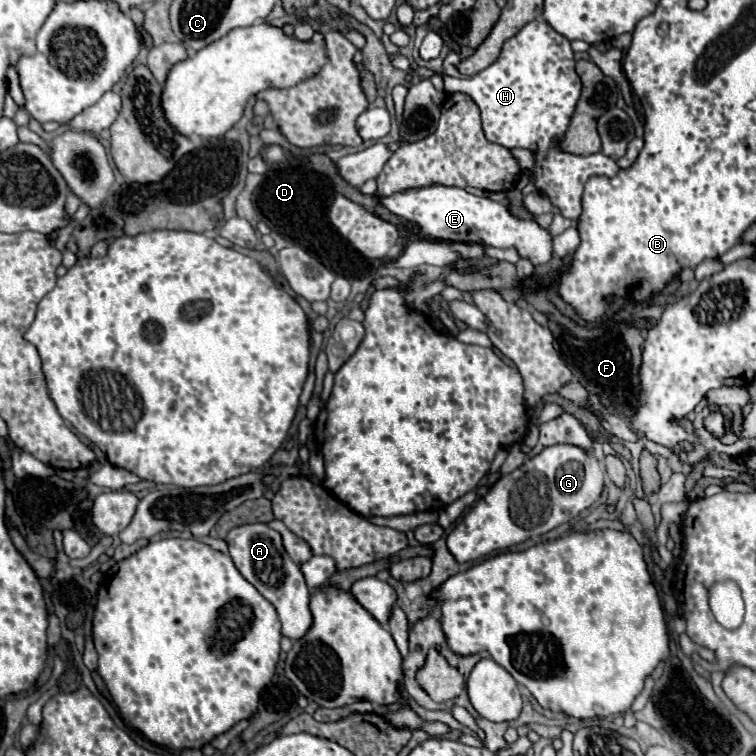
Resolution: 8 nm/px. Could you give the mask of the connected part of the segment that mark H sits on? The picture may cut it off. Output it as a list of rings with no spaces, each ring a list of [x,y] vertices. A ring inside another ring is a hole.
[[[532,21],[522,27],[504,49],[494,65],[476,73],[474,77],[444,75],[444,91],[460,91],[470,95],[482,113],[482,127],[486,139],[508,149],[524,147],[536,155],[534,181],[536,187],[548,195],[552,205],[566,217],[580,217],[580,199],[584,183],[594,175],[616,175],[620,169],[614,159],[602,155],[578,157],[564,153],[556,143],[564,135],[572,111],[578,103],[582,83],[574,71],[574,53],[570,41],[556,33],[544,21]]]

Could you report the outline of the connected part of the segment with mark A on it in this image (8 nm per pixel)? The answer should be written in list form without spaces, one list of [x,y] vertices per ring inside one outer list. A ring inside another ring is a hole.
[[[266,523],[240,525],[226,535],[226,543],[230,547],[230,557],[236,569],[244,575],[246,581],[250,581],[260,591],[264,599],[268,599],[274,605],[282,623],[282,635],[292,641],[302,639],[312,627],[312,613],[308,607],[310,591],[304,583],[300,567],[284,551],[280,533],[270,529]]]

